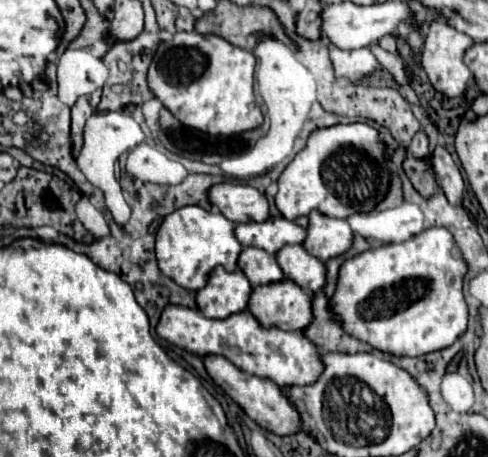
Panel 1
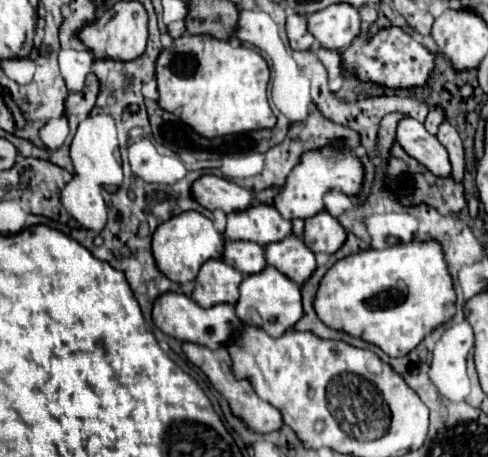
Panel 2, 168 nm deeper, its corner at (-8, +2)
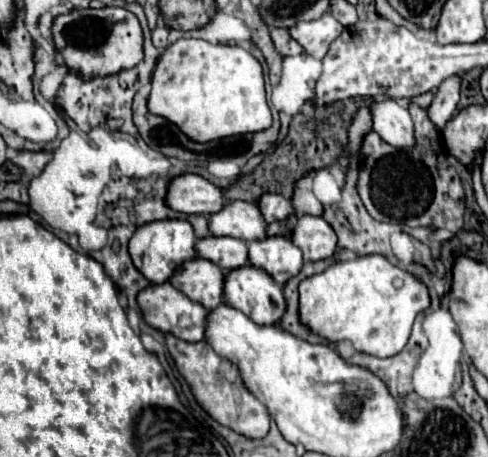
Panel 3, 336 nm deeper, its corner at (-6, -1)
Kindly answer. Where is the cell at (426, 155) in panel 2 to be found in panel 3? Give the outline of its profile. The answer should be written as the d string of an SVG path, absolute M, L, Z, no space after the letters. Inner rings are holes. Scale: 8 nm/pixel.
M376 96L370 110L374 114L374 132L378 132L384 142L404 150L414 148L414 124L408 108L392 98Z

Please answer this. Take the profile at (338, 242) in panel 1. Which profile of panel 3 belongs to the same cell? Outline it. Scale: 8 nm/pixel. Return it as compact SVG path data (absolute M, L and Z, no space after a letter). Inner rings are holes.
M302 216L292 232L292 242L304 252L310 262L334 256L338 238L332 226L322 216Z

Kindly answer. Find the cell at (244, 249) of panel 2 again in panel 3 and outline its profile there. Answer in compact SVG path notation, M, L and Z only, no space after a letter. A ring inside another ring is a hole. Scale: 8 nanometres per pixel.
M200 238L198 254L224 270L236 270L248 264L248 244L238 238Z

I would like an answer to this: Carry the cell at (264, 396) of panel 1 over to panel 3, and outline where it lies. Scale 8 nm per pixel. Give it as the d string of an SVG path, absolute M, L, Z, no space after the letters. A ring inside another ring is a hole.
M166 334L166 346L174 356L176 368L192 386L196 400L214 420L218 420L222 426L228 426L246 438L264 438L268 434L270 416L266 406L262 406L262 402L242 386L242 378L230 360L218 356L212 350L212 346L204 340L198 344L190 344L182 342L180 338L174 338L172 334Z

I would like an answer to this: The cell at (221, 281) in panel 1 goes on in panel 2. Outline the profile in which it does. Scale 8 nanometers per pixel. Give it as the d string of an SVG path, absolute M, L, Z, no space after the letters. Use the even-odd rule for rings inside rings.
M208 259L194 279L192 299L202 307L212 307L216 303L234 305L238 301L238 285L242 279L244 275L224 261Z

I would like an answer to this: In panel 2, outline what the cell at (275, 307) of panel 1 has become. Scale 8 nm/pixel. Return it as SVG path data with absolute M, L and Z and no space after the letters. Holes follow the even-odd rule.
M266 265L260 273L244 275L244 283L240 283L240 299L236 301L234 311L242 323L260 327L272 337L280 337L284 331L292 329L294 323L302 317L300 287L292 283L286 275L276 271L276 267Z

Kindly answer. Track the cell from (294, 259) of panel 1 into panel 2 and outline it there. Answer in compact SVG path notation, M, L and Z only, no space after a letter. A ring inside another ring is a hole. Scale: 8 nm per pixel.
M288 235L288 239L278 243L268 243L268 247L264 247L264 255L268 265L274 265L280 273L298 285L302 285L316 269L314 253L302 243L302 239L294 235Z

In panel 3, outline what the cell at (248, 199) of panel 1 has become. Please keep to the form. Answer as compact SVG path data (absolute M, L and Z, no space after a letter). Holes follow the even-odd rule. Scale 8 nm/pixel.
M182 174L168 186L166 204L186 214L216 214L224 208L224 190L198 174Z

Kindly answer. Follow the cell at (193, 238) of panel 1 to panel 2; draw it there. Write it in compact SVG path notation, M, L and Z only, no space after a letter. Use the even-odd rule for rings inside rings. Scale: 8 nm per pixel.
M186 211L156 227L152 233L152 255L156 259L156 267L160 267L168 279L174 283L186 283L196 279L204 261L222 257L222 243L222 235L214 229L214 223L208 217L200 215L198 211Z

